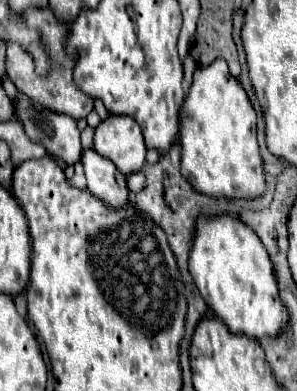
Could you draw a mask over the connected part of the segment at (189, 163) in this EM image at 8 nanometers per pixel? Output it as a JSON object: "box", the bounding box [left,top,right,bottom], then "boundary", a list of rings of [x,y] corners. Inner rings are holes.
{"box":[180,58,266,200],"boundary":[[[222,58],[208,66],[198,66],[194,72],[194,82],[182,106],[180,146],[182,176],[198,192],[230,200],[254,200],[266,192],[262,158],[256,142],[256,112]]]}

